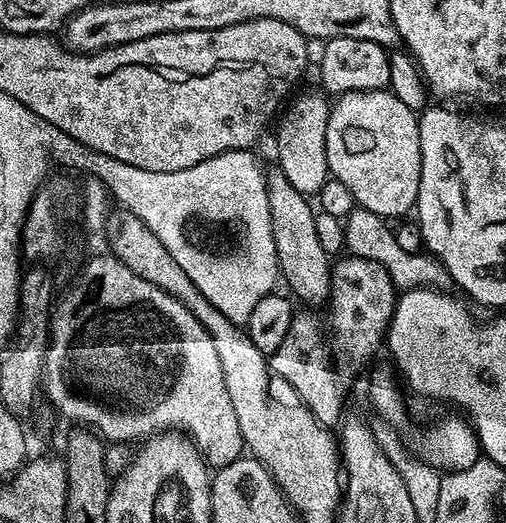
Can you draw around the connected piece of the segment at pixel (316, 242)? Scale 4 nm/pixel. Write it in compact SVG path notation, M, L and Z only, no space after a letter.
M278 167L272 168L267 173L267 190L269 191L269 215L273 219L273 237L277 259L279 260L279 272L282 280L292 289L290 292L296 298L304 301L304 306L315 307L328 300L331 295L331 270L332 262L321 247L321 239L317 235L317 213L308 198L301 191L285 179L285 175Z

